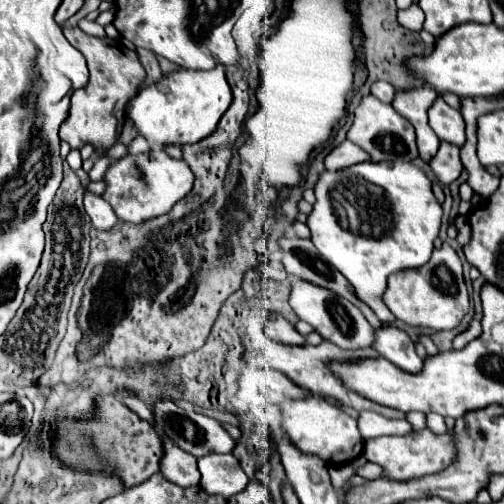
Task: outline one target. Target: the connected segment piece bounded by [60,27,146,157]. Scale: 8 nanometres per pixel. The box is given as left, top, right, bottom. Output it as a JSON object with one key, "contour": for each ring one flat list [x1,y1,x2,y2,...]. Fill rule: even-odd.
{"contour":[[80,27,64,29,64,37,86,57,90,81,86,87,74,91,70,117,60,127,60,137,62,141,70,143,72,149,80,149,82,145,92,143,96,155,104,157,106,149,110,149,120,137,126,119,126,103,138,93,146,79,146,71,140,65,136,51,128,49,120,39,92,37,80,31]]}

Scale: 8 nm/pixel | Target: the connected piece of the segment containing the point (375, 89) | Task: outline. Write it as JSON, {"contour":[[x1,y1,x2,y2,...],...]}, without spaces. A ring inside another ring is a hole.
{"contour":[[376,81,372,85,372,95,378,97,382,103,392,103,394,93,396,93,396,89,390,83,386,83,386,81]]}

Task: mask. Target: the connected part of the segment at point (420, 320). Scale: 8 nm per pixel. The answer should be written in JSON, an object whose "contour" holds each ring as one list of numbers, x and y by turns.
{"contour":[[444,243,442,249,434,249,430,261,424,267,392,275,388,279,388,289,384,291,382,301,396,319,410,327,426,327,432,331,458,327,468,313,468,293,462,279,462,263,458,253,448,243]]}

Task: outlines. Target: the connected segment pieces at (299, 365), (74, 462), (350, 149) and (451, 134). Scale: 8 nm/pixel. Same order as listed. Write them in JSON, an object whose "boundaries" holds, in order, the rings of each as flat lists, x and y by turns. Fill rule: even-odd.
{"boundaries":[[[248,333,248,341,250,341,250,351,246,353,246,361,250,365,258,365,258,367,272,367,276,371,282,371,286,377,290,377,296,385,312,391,312,393,326,393,330,397,336,397,340,399,346,407,354,407,358,411,366,411,366,409,372,409,388,419,404,419,406,415,400,413,398,409,392,409,392,407,386,407,386,405,380,405,380,403,374,403,354,391,350,391,346,385,342,385,342,381,330,371,330,363,334,361,362,361,362,359,376,359,380,357,380,353,376,353,376,349,358,349,358,351,344,351,336,345,332,345,330,341,322,341,320,345,312,347,312,345,302,345,302,347,290,347,290,345,280,345,280,343,274,343,270,339,266,339,264,335,256,335,256,333]],[[102,395,96,399,92,421,60,421,54,443,56,455,70,467,88,471,114,469,126,487,146,481,158,471,162,459,162,439,150,423,132,413,118,397]],[[344,141,326,157,324,163,326,163,328,171,340,171,340,169,352,167,360,161,370,161,368,153,364,153,364,149,360,149,358,145,352,145,352,141]],[[442,97,434,101,434,105,428,111,430,115,430,127,436,131,440,141,448,141,452,145,462,147,466,137,464,137,464,119,458,109,448,107]]]}

